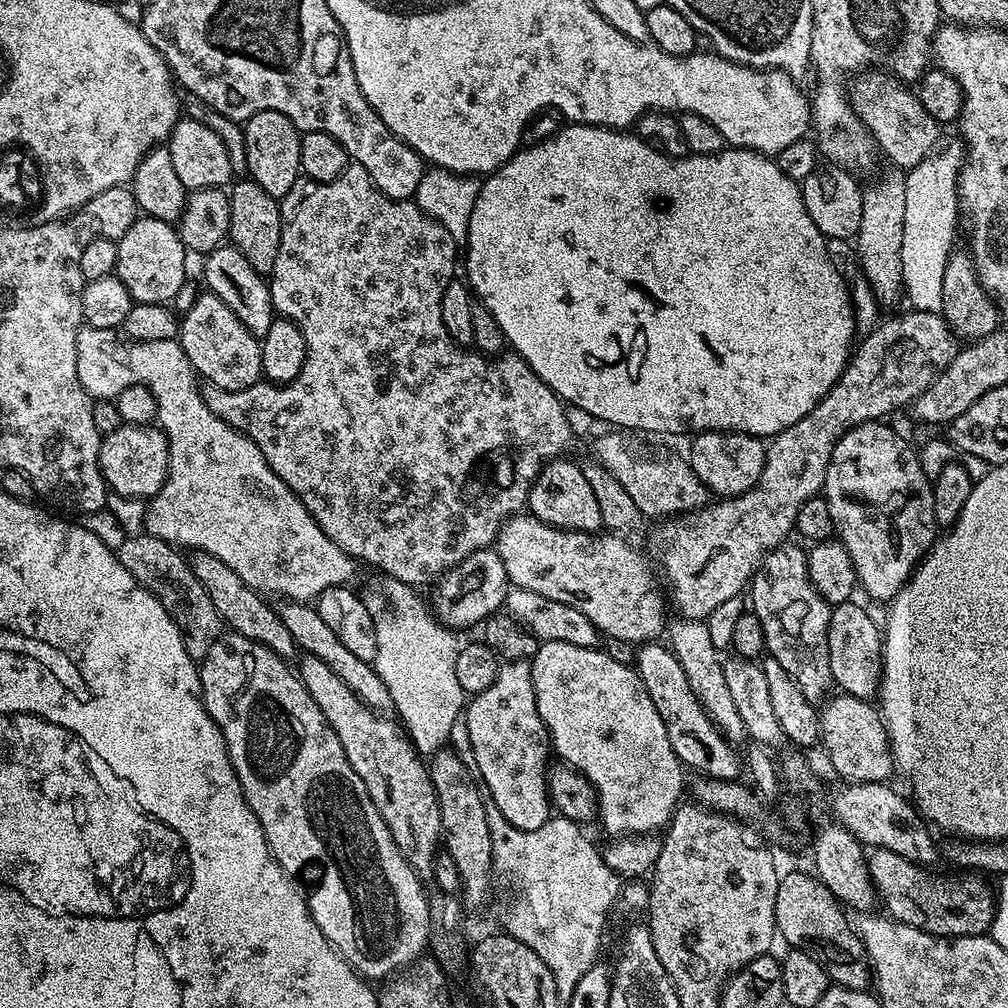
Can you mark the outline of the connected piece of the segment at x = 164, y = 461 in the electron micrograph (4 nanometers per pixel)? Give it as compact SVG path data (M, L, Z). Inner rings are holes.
M121 423L118 430L100 441L100 472L115 495L117 492L141 501L157 496L168 477L168 439L159 427Z

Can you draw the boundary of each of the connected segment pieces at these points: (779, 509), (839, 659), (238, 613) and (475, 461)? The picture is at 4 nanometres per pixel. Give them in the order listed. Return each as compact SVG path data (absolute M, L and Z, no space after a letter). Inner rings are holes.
M907 310L901 316L892 316L889 320L881 319L867 335L855 345L854 351L851 353L848 365L844 367L844 372L838 378L829 392L821 398L818 406L814 406L814 410L810 410L810 414L806 414L802 418L798 418L798 422L794 422L794 426L786 426L786 430L782 430L778 435L771 437L767 441L766 451L764 454L764 473L760 475L760 480L749 490L743 492L740 496L731 498L720 498L715 502L709 502L699 510L694 512L685 512L679 518L672 518L667 521L668 524L664 528L664 564L668 567L668 584L672 587L672 600L676 603L676 608L681 617L685 620L704 620L710 614L710 610L715 610L722 602L727 602L729 598L740 596L741 593L749 587L750 581L760 566L761 560L764 559L766 553L774 551L779 544L785 543L789 539L788 535L793 535L796 527L796 519L798 518L798 510L802 510L802 506L812 496L821 495L822 489L825 487L828 478L828 467L832 461L832 451L834 446L840 440L845 432L850 431L854 426L859 424L870 424L873 422L883 421L888 418L891 412L896 412L899 408L907 409L912 401L918 399L927 388L934 382L934 378L938 374L942 374L942 370L946 370L946 366L950 366L950 362L955 358L958 351L958 337L947 322L944 321L943 315L939 312L920 312L915 310Z
M855 602L835 605L830 614L828 649L832 683L845 696L871 701L879 693L882 668L882 628Z
M192 552L190 563L192 573L202 582L206 594L210 594L210 602L214 602L214 610L218 610L221 621L231 631L266 646L274 655L281 658L297 655L298 649L294 638L290 638L290 630L286 630L279 611L275 607L271 608L267 604L269 601L261 593L246 586L246 582L242 582L242 578L238 578L238 574L234 574L234 570L230 570L230 566L226 566L226 562L205 552Z
M349 163L348 169L334 178L334 182L314 182L307 178L296 180L280 200L280 221L282 242L278 242L278 259L274 261L268 289L272 295L273 313L294 321L302 330L308 351L306 362L298 378L289 384L261 382L237 392L204 386L200 390L202 398L218 418L246 434L250 442L262 450L262 458L270 462L270 470L274 470L274 474L294 490L330 542L337 544L347 556L361 565L373 564L381 568L379 571L383 575L398 578L404 584L431 585L453 571L466 557L483 548L492 548L500 527L512 516L525 511L528 495L540 469L549 460L563 457L567 453L564 451L572 444L572 424L564 413L566 405L520 356L504 354L496 362L500 364L496 364L475 350L465 351L453 340L443 325L441 309L442 294L458 272L458 246L454 238L450 238L450 230L427 216L412 200L391 200L382 194L361 164ZM491 368L492 380L484 373Z

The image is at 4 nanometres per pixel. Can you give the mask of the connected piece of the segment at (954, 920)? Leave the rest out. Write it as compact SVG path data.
M874 848L867 853L868 873L876 888L879 903L884 903L883 911L899 924L914 926L923 932L935 936L983 936L991 929L992 919L996 917L996 898L993 889L983 884L981 877L972 874L969 880L955 880L948 876L943 880L940 876L931 876L927 867L912 864L906 858L894 854L885 848Z

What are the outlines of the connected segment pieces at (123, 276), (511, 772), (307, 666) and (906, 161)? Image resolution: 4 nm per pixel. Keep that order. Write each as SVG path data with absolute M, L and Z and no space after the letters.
M141 215L116 241L118 262L115 275L130 290L138 304L168 304L186 281L184 256L186 249L175 227L158 218Z
M510 660L501 663L498 678L494 678L494 686L490 686L490 690L482 690L482 694L473 696L467 701L466 711L462 716L462 728L463 724L465 730L468 731L468 744L472 747L471 763L495 811L500 812L502 818L506 818L506 822L510 822L510 826L518 830L538 830L542 822L550 819L548 799L550 741L546 726L538 714L538 706L534 698L531 663L527 660Z
M307 654L301 655L299 660L301 682L306 686L310 698L318 702L318 710L326 714L326 722L330 722L334 734L338 734L338 742L342 742L342 750L346 750L346 758L350 766L354 766L354 774L362 778L398 850L402 850L421 880L431 881L433 864L442 848L444 827L436 791L428 776L428 764L412 745L404 728L395 719L363 704L358 694L354 694L354 690L350 690L350 686L346 686L346 682L342 682L342 678L338 678L338 674L326 666L326 662Z
M880 74L884 76L864 76L861 75L856 85L850 88L850 103L852 111L859 117L860 121L868 127L868 133L876 139L876 147L881 153L888 155L889 165L895 166L897 169L909 170L918 166L924 159L933 155L937 151L936 143L940 140L940 132L942 126L934 118L930 118L930 114L926 114L926 110L922 106L919 95L915 91L912 92L907 83L896 79L891 74Z

